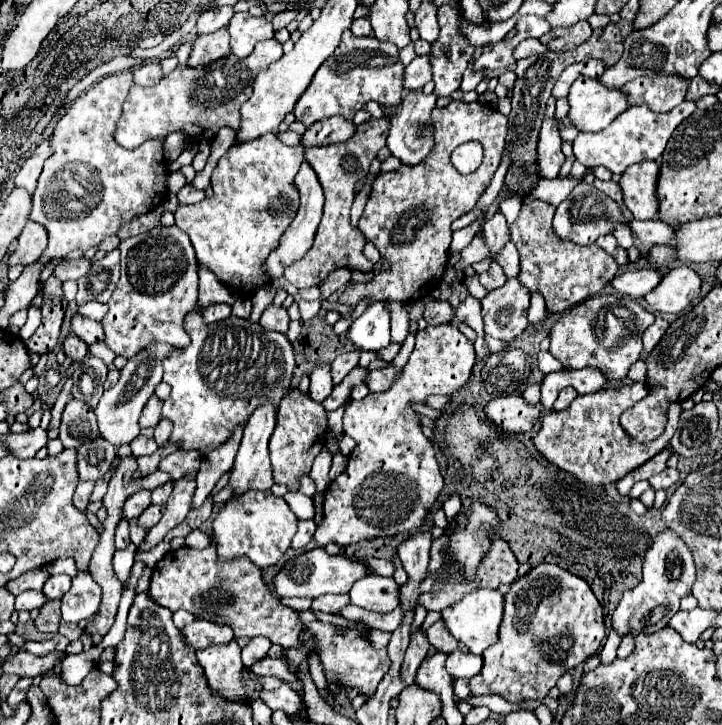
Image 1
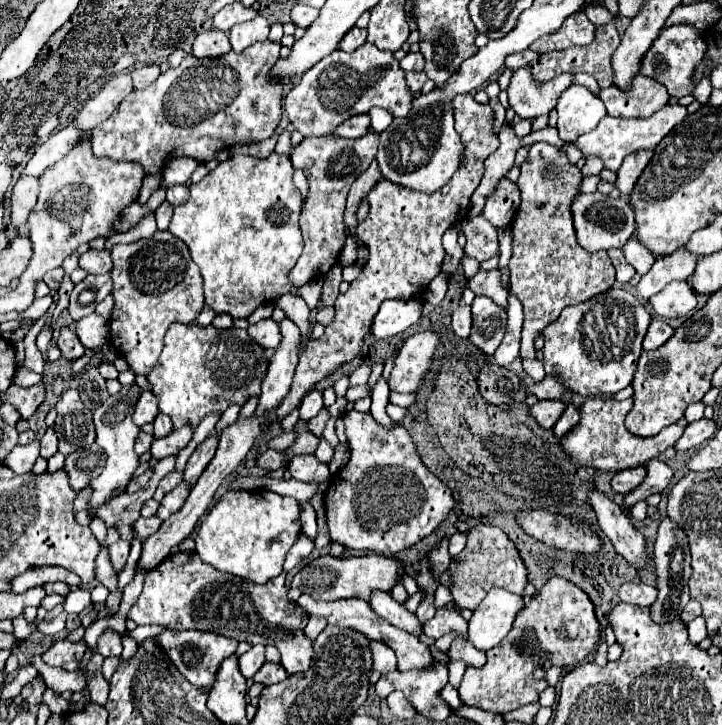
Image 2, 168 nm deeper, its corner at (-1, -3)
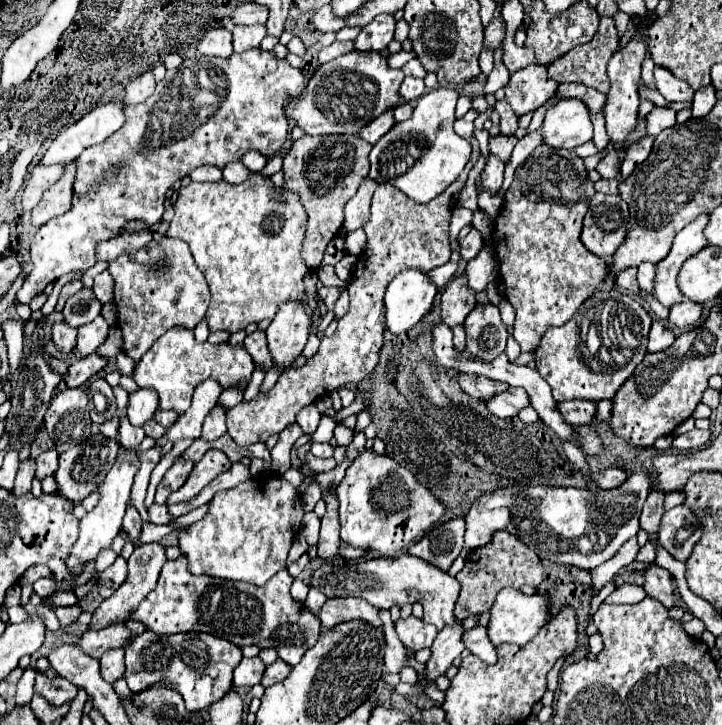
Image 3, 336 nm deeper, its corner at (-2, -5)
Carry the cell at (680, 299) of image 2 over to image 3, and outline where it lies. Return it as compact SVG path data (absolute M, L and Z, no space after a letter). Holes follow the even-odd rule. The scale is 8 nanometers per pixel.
M690 300L680 302L678 306L670 308L670 322L678 328L688 328L692 324L696 324L702 316L702 304L694 304Z

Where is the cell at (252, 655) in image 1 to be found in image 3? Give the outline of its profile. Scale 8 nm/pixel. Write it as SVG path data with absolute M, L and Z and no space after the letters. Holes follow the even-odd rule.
M258 656L256 658L242 658L240 664L234 668L234 686L252 688L252 686L260 684L264 670L266 670L266 664Z

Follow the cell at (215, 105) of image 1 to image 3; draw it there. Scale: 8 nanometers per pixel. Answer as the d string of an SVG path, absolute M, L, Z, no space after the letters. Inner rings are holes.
M258 48L246 50L242 54L232 54L230 58L210 58L210 66L222 72L226 86L222 92L196 90L196 68L180 66L178 70L168 70L166 78L156 84L156 92L142 104L126 106L126 124L114 132L106 142L86 148L76 160L76 180L74 180L74 198L72 208L58 218L52 218L36 232L30 244L30 262L32 272L26 274L22 288L16 292L18 304L30 304L30 300L40 294L50 282L72 270L88 270L96 264L96 246L102 240L112 240L126 230L128 222L144 222L152 226L160 222L164 214L166 192L174 182L186 178L194 168L210 164L224 168L228 162L242 160L250 150L256 150L264 156L276 154L288 136L286 104L298 98L306 84L302 70L292 68L286 60L278 60L274 52L260 52Z

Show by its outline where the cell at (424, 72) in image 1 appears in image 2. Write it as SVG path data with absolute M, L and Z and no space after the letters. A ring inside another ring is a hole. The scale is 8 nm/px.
M407 72L407 86L409 86L409 90L413 92L413 96L417 96L419 94L419 90L421 90L421 86L427 82L427 76L425 76L425 72Z

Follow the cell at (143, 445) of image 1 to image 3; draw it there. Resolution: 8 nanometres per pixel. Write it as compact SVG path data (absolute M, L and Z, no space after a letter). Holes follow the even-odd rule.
M122 418L120 420L120 426L118 426L118 440L124 448L136 448L144 438L144 428L140 426L132 426L128 422L128 418Z

